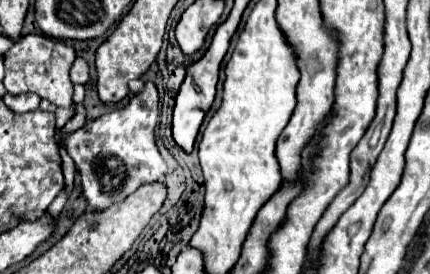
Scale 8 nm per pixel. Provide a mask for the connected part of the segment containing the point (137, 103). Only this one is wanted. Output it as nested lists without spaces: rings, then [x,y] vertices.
[[[146,82],[144,90],[130,98],[128,106],[86,122],[80,130],[66,138],[60,138],[60,130],[56,130],[56,140],[66,144],[68,154],[76,162],[84,198],[94,210],[100,212],[114,202],[126,200],[126,196],[136,192],[142,184],[164,182],[166,162],[154,140],[158,116],[158,90],[152,82]]]

